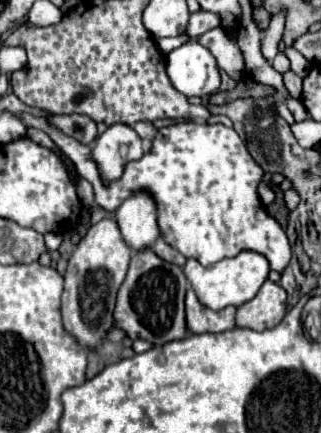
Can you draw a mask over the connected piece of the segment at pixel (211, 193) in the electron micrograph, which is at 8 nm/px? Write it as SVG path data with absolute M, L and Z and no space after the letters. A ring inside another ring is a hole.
M21 114L21 120L53 138L53 142L71 158L77 174L93 184L95 204L109 214L115 214L121 202L137 192L147 192L153 196L163 240L179 250L185 258L195 258L203 266L209 266L217 260L237 256L237 252L253 250L269 260L271 270L283 272L289 266L289 238L279 222L259 202L257 188L265 176L265 170L249 156L243 140L233 128L197 122L165 126L157 132L149 152L145 152L141 160L125 164L123 176L105 184L95 160L91 158L91 146L65 136L57 128L49 126L43 116Z

